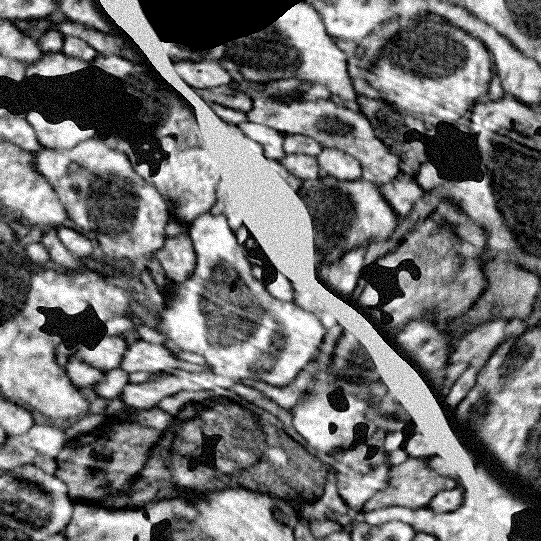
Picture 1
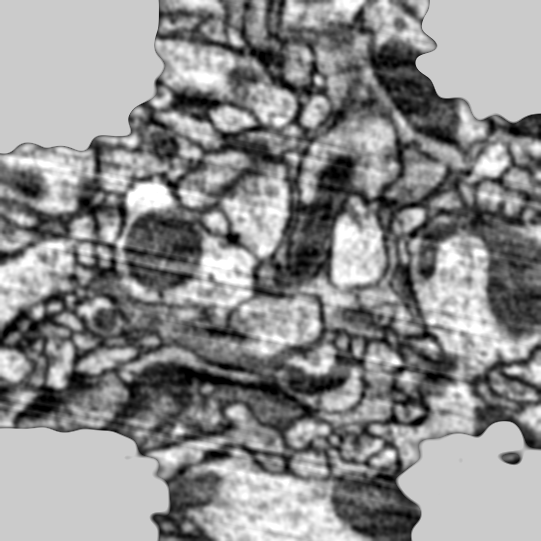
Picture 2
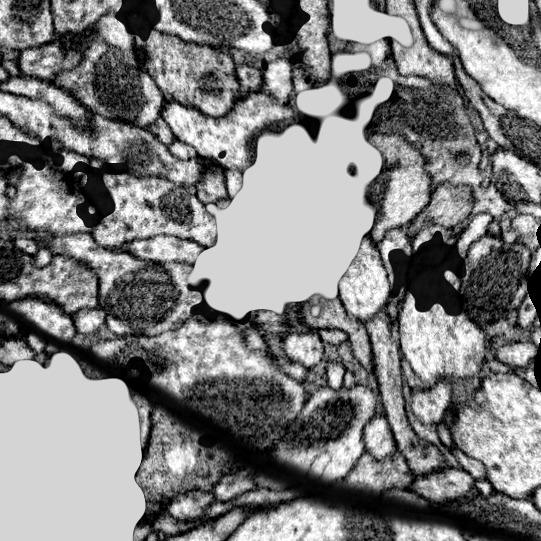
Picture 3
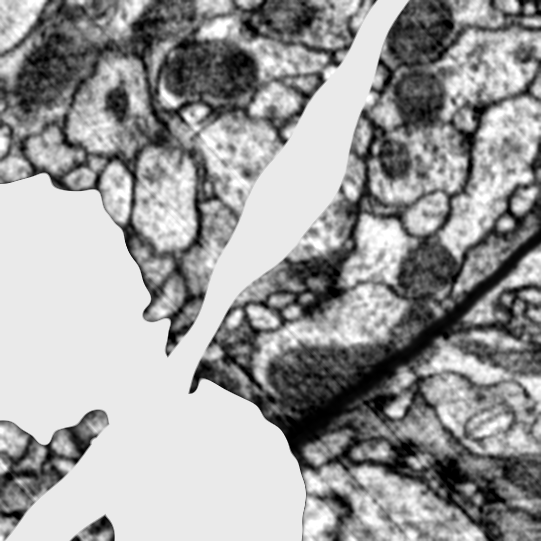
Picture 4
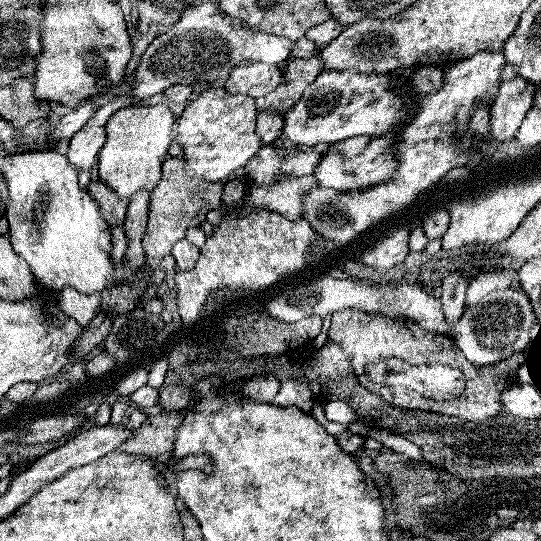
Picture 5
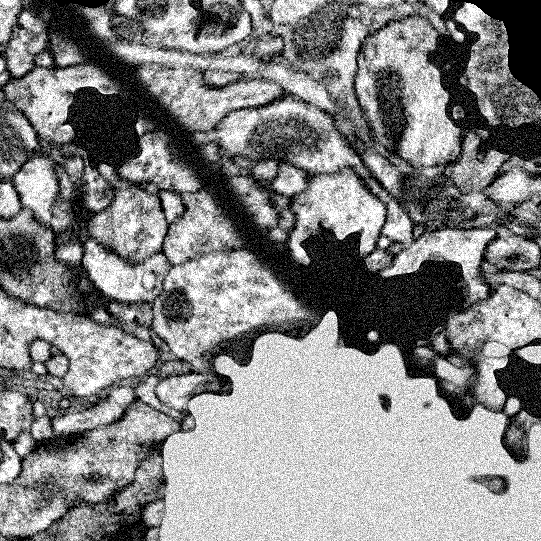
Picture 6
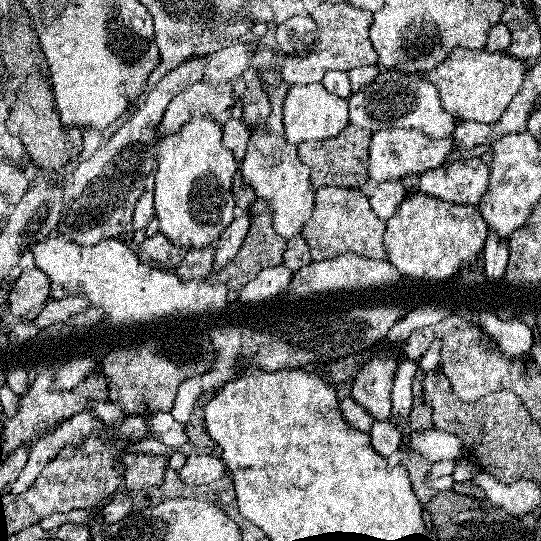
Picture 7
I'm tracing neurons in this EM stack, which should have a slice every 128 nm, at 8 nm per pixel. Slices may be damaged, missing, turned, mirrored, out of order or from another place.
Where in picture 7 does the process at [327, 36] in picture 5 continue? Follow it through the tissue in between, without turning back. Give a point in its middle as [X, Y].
[358, 77]

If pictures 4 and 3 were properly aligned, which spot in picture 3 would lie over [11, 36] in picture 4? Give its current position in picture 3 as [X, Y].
[487, 82]

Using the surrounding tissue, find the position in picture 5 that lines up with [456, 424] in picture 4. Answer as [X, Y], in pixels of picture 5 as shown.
[355, 369]

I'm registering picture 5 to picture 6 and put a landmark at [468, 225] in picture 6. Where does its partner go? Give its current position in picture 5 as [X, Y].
[16, 150]

